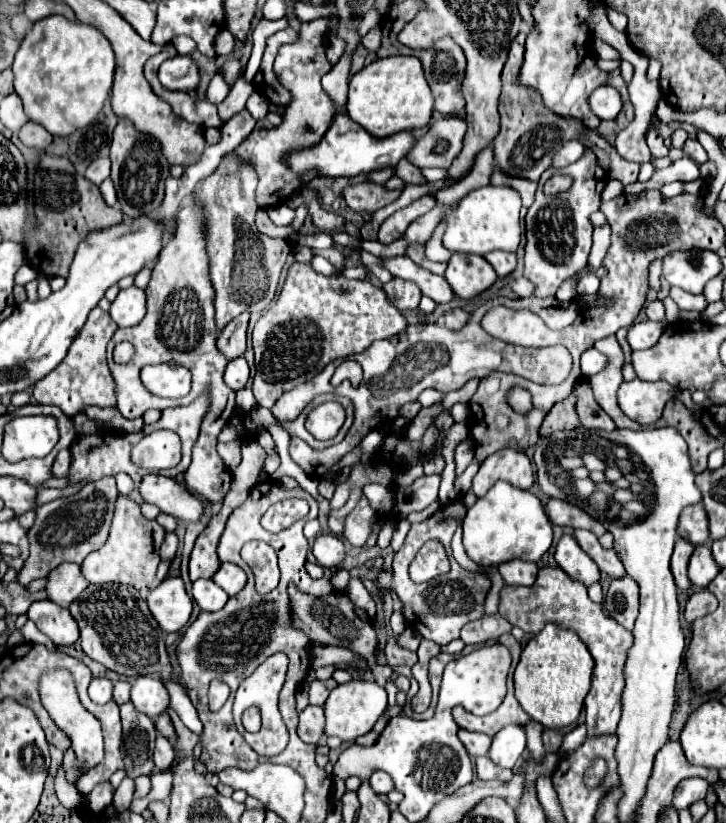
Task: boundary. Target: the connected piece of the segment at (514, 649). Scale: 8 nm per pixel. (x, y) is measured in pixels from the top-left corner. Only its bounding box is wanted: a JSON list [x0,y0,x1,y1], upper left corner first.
[498,634,522,678]

